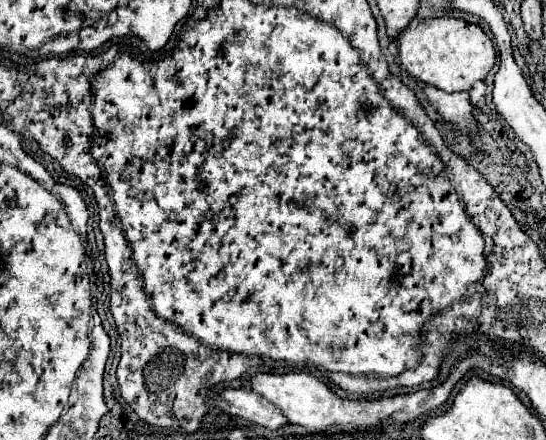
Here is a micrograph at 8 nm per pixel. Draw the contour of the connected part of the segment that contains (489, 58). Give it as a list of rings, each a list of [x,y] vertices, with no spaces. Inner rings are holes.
[[[456,17],[422,19],[398,33],[396,59],[400,69],[416,81],[438,87],[446,93],[468,91],[476,81],[482,81],[496,61],[494,43],[480,25],[466,23]]]

